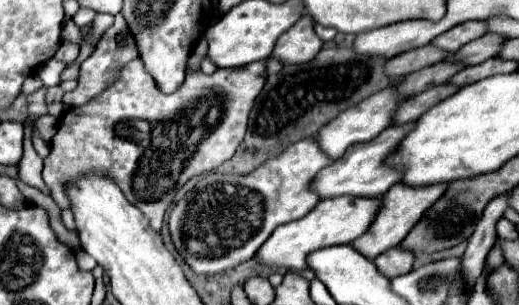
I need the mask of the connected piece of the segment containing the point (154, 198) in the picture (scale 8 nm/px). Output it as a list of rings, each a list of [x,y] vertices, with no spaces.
[[[135,58],[121,70],[119,78],[89,104],[67,110],[61,120],[57,134],[51,140],[51,152],[45,158],[43,180],[51,190],[51,198],[59,208],[69,208],[63,186],[81,172],[103,172],[109,174],[125,198],[137,206],[151,222],[155,230],[161,230],[163,216],[171,204],[175,192],[193,176],[215,170],[219,164],[235,154],[235,148],[243,140],[247,128],[247,116],[265,84],[265,60],[243,66],[241,70],[215,70],[213,74],[187,70],[185,82],[173,94],[163,94],[155,86],[153,76],[145,70],[145,64]]]

